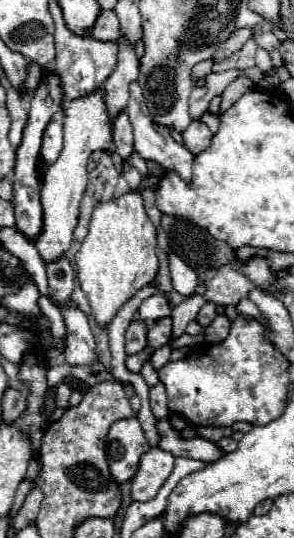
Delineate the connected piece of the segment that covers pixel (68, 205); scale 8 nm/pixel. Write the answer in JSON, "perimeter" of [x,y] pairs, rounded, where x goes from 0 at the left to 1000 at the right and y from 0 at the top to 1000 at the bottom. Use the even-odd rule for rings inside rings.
{"perimeter":[[[327,165],[293,180],[265,180],[252,188],[218,191],[218,277],[190,296],[190,303],[170,307],[150,322],[150,340],[136,359],[150,407],[136,437],[116,441],[116,455],[143,474],[150,489],[197,485],[197,478],[224,474],[224,467],[238,463],[245,433],[265,414],[265,377],[293,355],[293,322],[299,322],[293,307],[313,281],[327,277],[374,281],[381,288],[395,284],[381,258],[381,221],[361,203],[354,165]]]}

